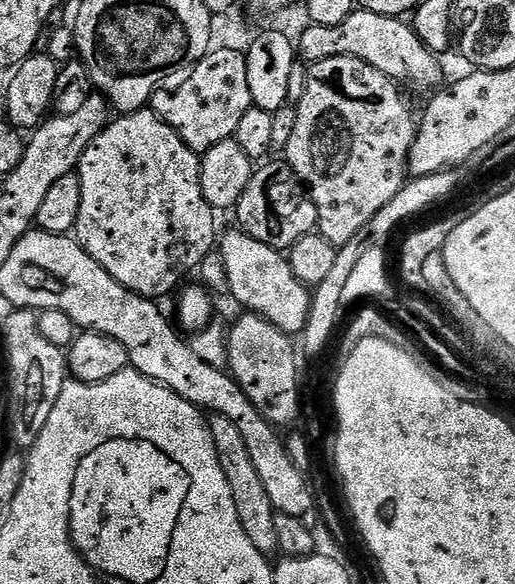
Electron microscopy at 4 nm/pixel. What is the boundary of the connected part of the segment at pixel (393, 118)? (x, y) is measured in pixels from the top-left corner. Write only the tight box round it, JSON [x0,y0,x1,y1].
[283,57,418,246]

